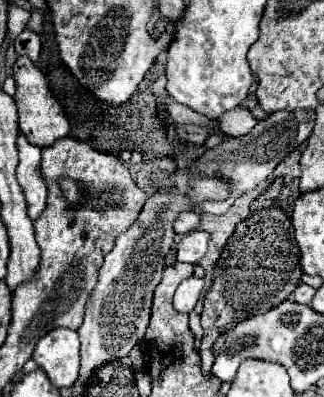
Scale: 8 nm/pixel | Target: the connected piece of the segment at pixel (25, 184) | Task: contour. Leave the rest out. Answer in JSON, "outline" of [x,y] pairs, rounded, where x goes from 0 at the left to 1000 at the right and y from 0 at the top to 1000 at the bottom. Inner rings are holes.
{"outline":[[[59,338],[52,373],[59,373],[52,453],[77,489],[83,539],[96,554],[114,554],[145,514],[145,469],[139,469],[133,448],[120,448],[127,443],[127,428],[120,428],[127,373],[90,363],[90,353],[71,338]]]}

